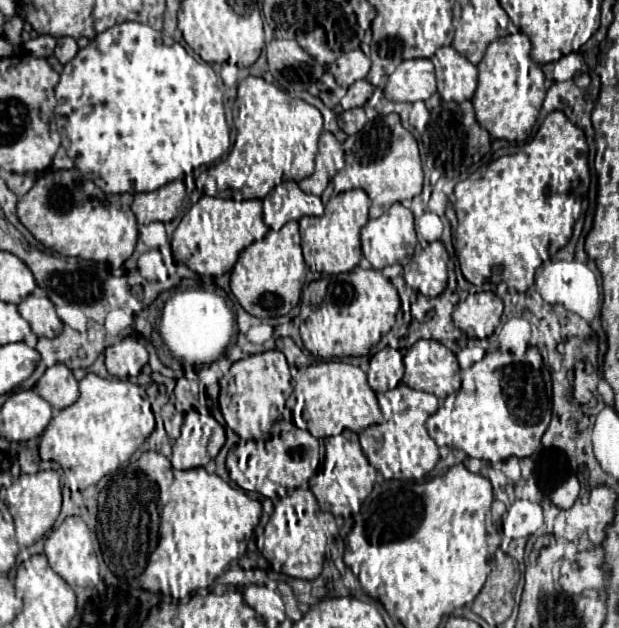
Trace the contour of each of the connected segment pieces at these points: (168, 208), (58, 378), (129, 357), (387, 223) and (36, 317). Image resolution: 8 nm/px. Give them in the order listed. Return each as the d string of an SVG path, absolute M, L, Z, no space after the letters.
M174 180L154 192L136 194L132 202L132 212L136 214L138 224L150 224L156 220L170 222L172 218L176 218L184 196L186 196L184 182Z
M54 364L52 368L48 368L44 376L38 380L36 390L54 410L68 408L80 396L78 382L72 370L66 368L64 364Z
M132 336L106 348L106 368L116 378L138 376L146 364L148 364L146 348Z
M392 204L388 212L384 212L380 218L370 220L362 228L362 252L364 258L372 264L372 268L382 270L392 264L404 264L416 248L416 232L414 232L414 218L412 212L402 204Z
M30 294L24 302L18 304L18 310L22 318L32 326L32 332L36 336L54 338L62 332L62 322L56 316L56 308L48 298L38 298Z

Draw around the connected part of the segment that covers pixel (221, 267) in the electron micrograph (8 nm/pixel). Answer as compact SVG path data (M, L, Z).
M202 196L180 220L172 234L172 254L174 260L184 262L190 270L202 276L222 276L230 272L244 248L252 242L264 238L268 226L262 220L260 200L222 200L212 196Z

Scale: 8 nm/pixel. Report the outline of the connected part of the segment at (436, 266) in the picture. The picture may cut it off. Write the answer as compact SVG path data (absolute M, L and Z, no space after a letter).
M430 242L404 266L406 286L424 296L438 296L444 286L447 286L449 260L449 254L442 242Z

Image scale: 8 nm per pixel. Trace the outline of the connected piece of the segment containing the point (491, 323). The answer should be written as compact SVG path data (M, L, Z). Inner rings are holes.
M478 292L456 306L452 320L470 338L488 338L500 324L502 310L504 304L494 292Z

